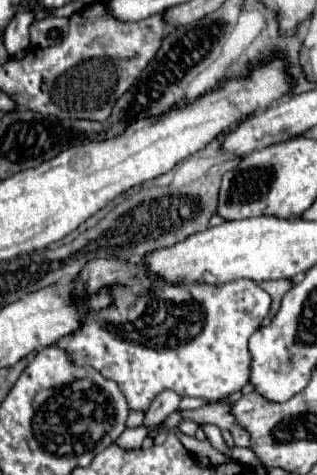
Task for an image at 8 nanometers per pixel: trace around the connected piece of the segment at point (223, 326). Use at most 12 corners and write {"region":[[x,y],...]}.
{"region":[[89,261],[109,287],[57,345],[131,409],[163,389],[219,401],[249,381],[271,297],[251,279],[153,283]]}

